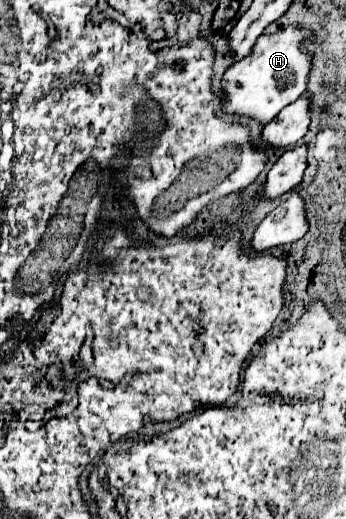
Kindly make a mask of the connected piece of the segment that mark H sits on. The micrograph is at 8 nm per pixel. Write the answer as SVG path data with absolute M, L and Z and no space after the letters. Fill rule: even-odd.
M287 25L271 35L261 35L253 45L249 57L235 61L223 75L223 109L231 115L245 115L259 123L269 123L275 115L299 99L307 91L307 79L311 73L313 51L305 43L315 41L315 31L299 25Z

